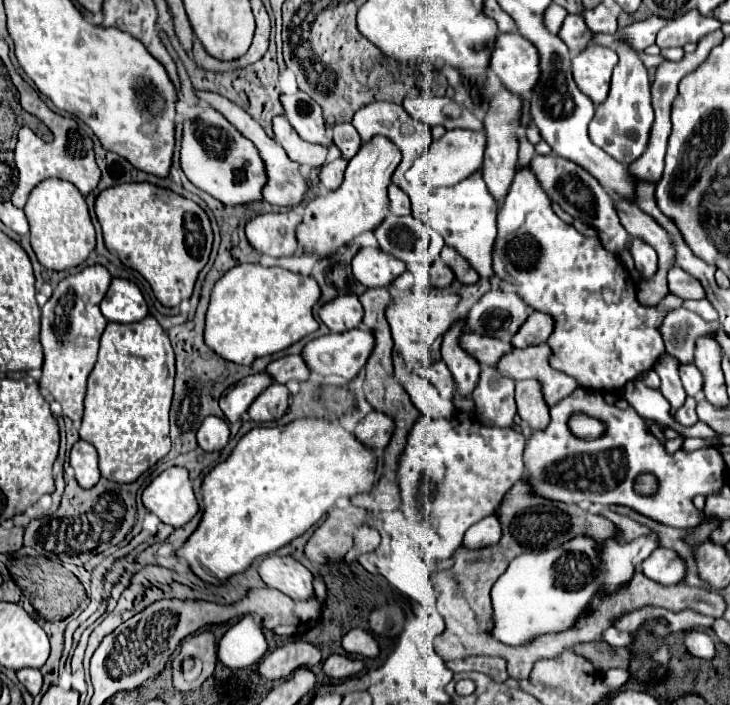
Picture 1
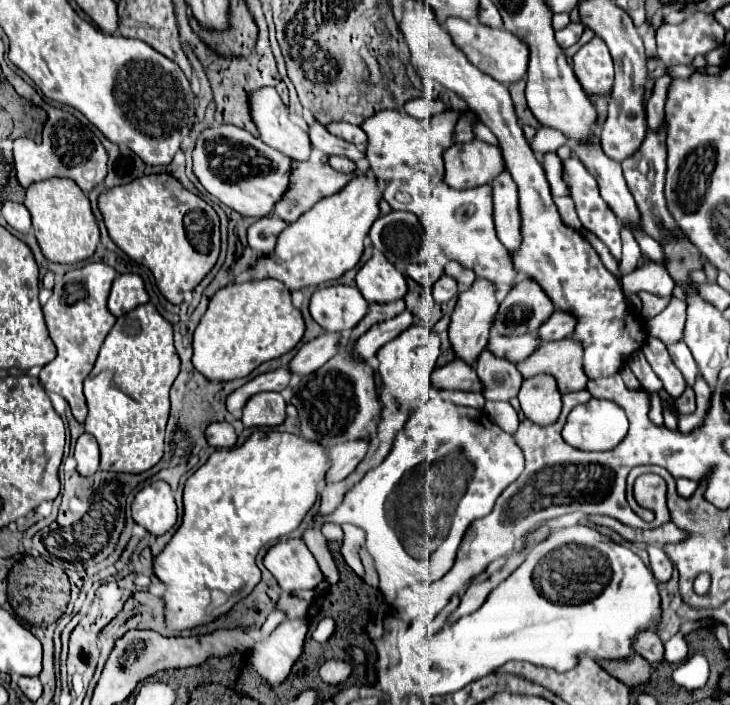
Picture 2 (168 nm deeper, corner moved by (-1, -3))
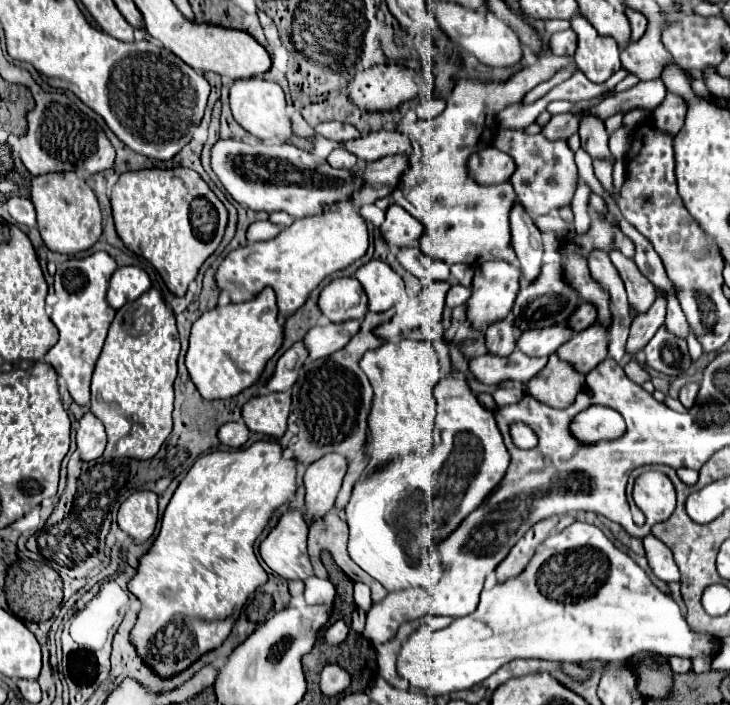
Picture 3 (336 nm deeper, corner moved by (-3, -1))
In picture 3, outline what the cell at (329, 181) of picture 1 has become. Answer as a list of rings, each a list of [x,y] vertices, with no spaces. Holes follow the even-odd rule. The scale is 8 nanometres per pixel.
[[[336,148],[330,152],[328,156],[328,164],[332,168],[346,168],[346,170],[352,170],[356,164],[358,164],[358,158],[350,152],[346,152],[344,148]]]

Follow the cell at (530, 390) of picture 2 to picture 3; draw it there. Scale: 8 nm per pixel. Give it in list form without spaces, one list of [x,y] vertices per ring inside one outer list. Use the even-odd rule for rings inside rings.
[[[550,356],[546,370],[526,384],[526,394],[550,408],[566,408],[574,402],[578,390],[584,388],[584,376],[568,362]]]

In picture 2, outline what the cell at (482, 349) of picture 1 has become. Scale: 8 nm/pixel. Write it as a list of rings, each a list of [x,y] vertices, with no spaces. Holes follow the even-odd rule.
[[[524,334],[524,336],[496,336],[496,338],[490,338],[490,342],[488,342],[488,348],[496,356],[502,356],[502,358],[510,360],[512,364],[518,364],[524,358],[528,358],[538,346],[540,346],[540,340],[534,334]]]

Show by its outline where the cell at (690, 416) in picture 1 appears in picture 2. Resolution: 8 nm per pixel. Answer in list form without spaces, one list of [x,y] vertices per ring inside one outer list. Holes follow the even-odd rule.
[[[686,388],[682,394],[680,394],[680,398],[676,398],[676,410],[680,412],[680,414],[690,414],[690,412],[694,412],[694,408],[696,408],[696,396],[694,396],[694,390],[692,388]]]

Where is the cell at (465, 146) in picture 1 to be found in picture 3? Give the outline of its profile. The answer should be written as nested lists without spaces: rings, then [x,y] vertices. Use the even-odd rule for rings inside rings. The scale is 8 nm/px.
[[[488,146],[480,152],[474,152],[468,158],[466,168],[474,182],[490,186],[490,184],[502,184],[510,178],[510,174],[514,172],[514,160],[508,154],[500,152],[496,146]]]

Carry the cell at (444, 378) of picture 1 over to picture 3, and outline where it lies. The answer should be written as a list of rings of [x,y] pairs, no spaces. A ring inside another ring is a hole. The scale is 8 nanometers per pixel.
[[[514,350],[514,354],[510,354],[508,358],[494,358],[490,354],[474,356],[468,360],[468,368],[478,382],[498,386],[506,380],[512,380],[516,384],[528,382],[546,366],[546,362],[548,358],[530,358],[520,350]]]

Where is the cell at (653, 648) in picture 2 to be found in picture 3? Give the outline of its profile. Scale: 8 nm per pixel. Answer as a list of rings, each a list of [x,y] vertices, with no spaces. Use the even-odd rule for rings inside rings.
[[[666,656],[666,662],[670,664],[672,672],[688,672],[688,670],[690,670],[690,660],[688,660],[688,658],[678,658],[678,656]]]

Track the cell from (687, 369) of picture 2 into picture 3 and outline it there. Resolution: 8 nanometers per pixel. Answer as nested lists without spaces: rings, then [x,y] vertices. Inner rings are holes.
[[[668,296],[668,314],[666,314],[664,326],[678,338],[688,338],[688,322],[686,322],[686,316],[674,296]]]

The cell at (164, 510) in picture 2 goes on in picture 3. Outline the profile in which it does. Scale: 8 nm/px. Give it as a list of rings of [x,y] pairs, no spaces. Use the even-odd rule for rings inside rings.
[[[150,490],[134,492],[118,510],[118,524],[134,542],[146,542],[158,526],[158,494]]]

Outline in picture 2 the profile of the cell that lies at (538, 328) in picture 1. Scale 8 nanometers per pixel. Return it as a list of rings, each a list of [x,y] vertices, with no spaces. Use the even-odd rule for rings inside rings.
[[[556,310],[538,330],[538,338],[544,340],[562,340],[568,338],[576,328],[576,316],[568,314],[568,312],[560,312]]]

